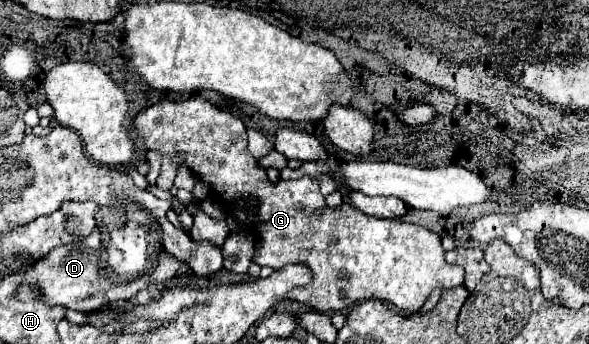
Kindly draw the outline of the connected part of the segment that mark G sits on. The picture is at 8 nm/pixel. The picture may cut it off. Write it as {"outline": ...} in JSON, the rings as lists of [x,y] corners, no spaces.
{"outline":[[[190,98],[184,102],[158,102],[146,110],[142,110],[134,120],[136,130],[146,142],[148,150],[158,150],[164,154],[164,166],[160,172],[160,178],[156,180],[156,186],[160,190],[170,190],[174,184],[178,158],[176,154],[184,154],[186,166],[196,172],[206,184],[210,184],[212,196],[230,210],[230,204],[236,204],[240,200],[254,198],[260,204],[260,210],[256,214],[258,224],[258,254],[252,258],[260,266],[270,266],[274,270],[280,270],[286,264],[308,264],[312,268],[314,280],[312,284],[304,288],[294,288],[288,298],[308,304],[316,310],[344,310],[350,308],[362,300],[386,300],[392,302],[396,308],[406,312],[418,312],[426,300],[430,298],[434,288],[450,290],[454,286],[462,286],[464,270],[458,264],[448,264],[444,258],[444,248],[440,242],[440,236],[428,228],[398,222],[398,220],[382,220],[374,216],[362,214],[358,208],[350,204],[342,204],[338,208],[330,208],[324,202],[324,196],[320,194],[318,182],[314,178],[298,178],[298,180],[278,180],[278,184],[272,184],[266,176],[266,170],[262,170],[256,162],[256,158],[248,152],[248,138],[246,138],[246,126],[240,118],[236,118],[230,112],[218,110],[210,102],[202,98]]]}

